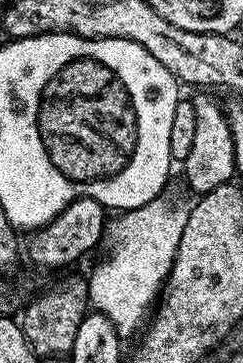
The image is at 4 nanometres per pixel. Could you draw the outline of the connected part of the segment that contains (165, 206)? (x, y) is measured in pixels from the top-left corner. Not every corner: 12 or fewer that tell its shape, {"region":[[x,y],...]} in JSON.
{"region":[[158,197],[110,218],[87,275],[123,341],[171,273],[188,210]]}

